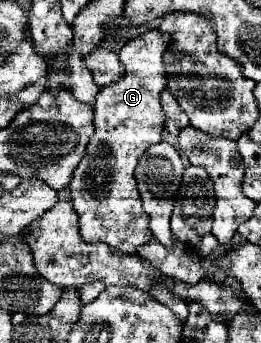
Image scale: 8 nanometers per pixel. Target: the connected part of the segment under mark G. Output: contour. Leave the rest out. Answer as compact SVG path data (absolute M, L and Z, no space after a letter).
M147 31L137 39L129 39L119 59L125 65L125 75L109 87L103 87L95 103L95 133L89 141L85 157L73 173L71 203L79 215L79 235L85 243L105 243L111 249L133 255L137 247L147 243L153 235L147 227L149 217L141 207L141 197L135 185L135 165L143 151L161 141L165 113L159 103L159 93L165 89L167 73L163 53L169 37L163 33Z

